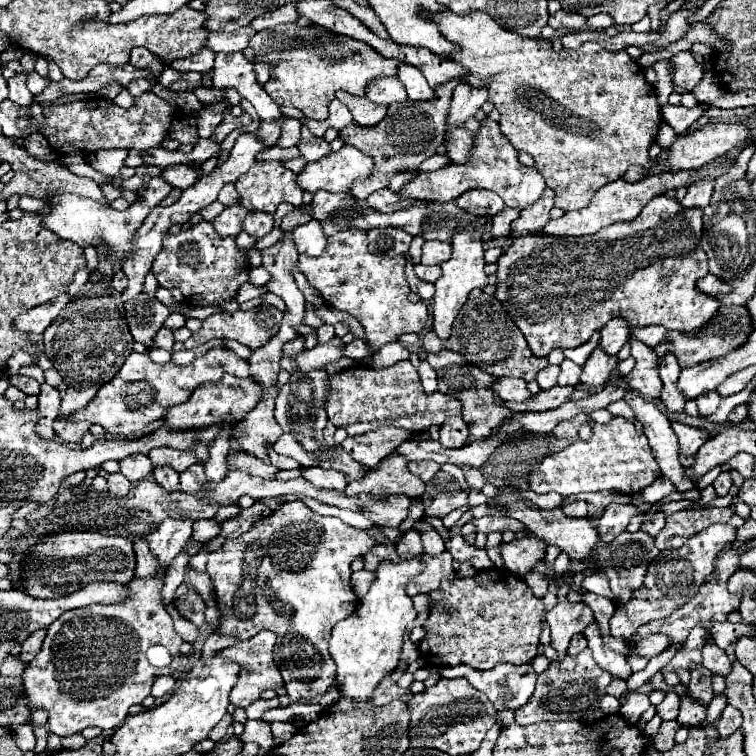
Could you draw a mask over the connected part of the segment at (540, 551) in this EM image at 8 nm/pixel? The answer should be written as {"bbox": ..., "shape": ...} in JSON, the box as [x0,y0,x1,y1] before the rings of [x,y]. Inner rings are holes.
{"bbox":[502,536,548,576],"shape":[[[524,536],[510,544],[502,544],[502,558],[506,562],[506,570],[524,576],[546,556],[546,548],[548,544],[538,536]]]}

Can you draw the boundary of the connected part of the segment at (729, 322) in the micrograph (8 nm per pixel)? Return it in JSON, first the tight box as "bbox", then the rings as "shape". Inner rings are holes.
{"bbox":[654,306,754,368],"shape":[[[718,306],[714,318],[702,326],[698,332],[676,332],[676,330],[670,330],[666,334],[666,338],[654,346],[654,352],[658,354],[658,364],[662,362],[662,358],[666,354],[674,354],[680,368],[688,368],[688,366],[696,366],[704,360],[712,360],[712,358],[720,358],[724,354],[728,354],[730,350],[736,350],[740,348],[742,344],[746,344],[748,336],[754,332],[754,326],[752,326],[752,318],[750,318],[750,312],[746,306]]]}

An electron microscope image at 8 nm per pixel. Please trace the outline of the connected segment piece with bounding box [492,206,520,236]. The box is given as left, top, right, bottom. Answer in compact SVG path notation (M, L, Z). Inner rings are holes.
M506 206L502 212L498 212L498 216L492 218L492 220L494 220L494 234L504 236L504 234L508 232L510 224L512 224L518 216L520 216L520 210L518 210L518 208L508 208L508 206Z

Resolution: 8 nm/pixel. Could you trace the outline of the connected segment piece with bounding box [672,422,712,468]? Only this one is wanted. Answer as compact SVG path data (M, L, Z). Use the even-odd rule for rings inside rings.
M674 422L672 426L674 426L674 432L676 432L678 442L680 442L682 466L692 468L692 466L694 466L694 456L696 456L696 452L698 452L700 446L702 446L704 442L708 442L712 436L706 434L706 432L700 430L700 428L692 428L692 426L686 426L686 424Z

